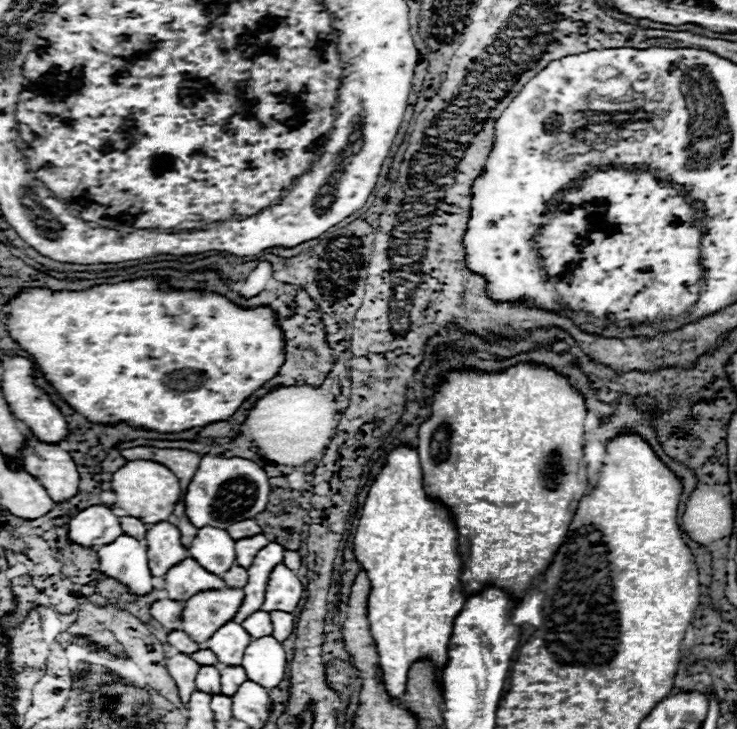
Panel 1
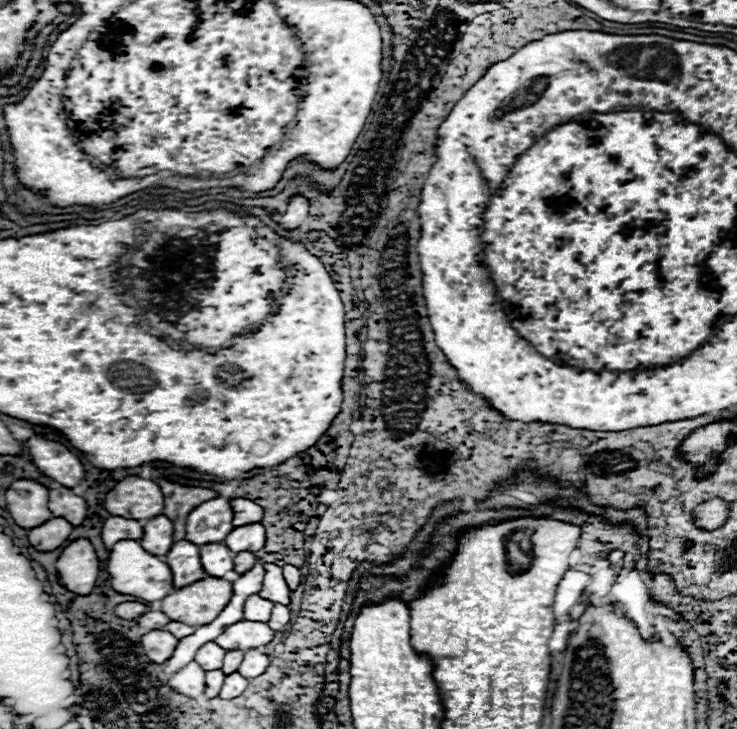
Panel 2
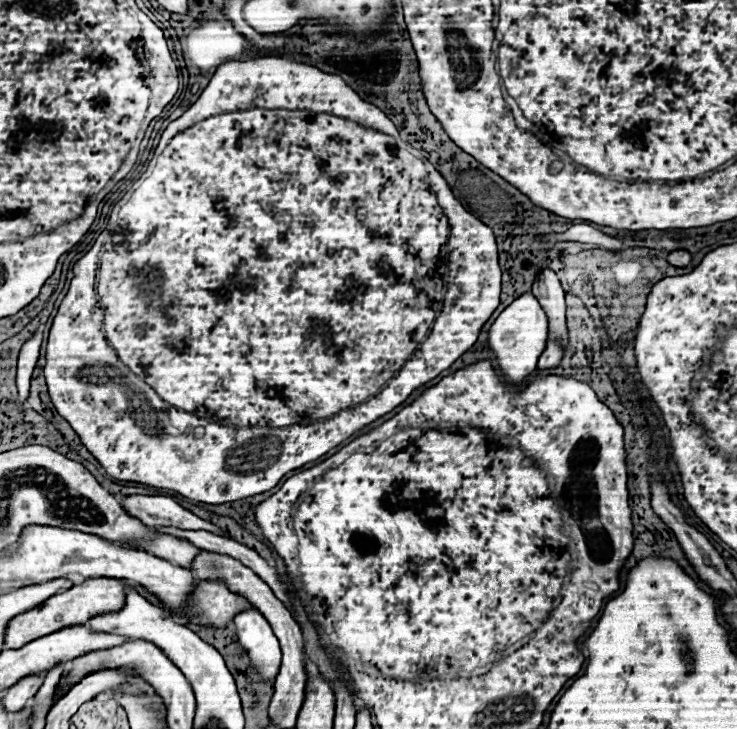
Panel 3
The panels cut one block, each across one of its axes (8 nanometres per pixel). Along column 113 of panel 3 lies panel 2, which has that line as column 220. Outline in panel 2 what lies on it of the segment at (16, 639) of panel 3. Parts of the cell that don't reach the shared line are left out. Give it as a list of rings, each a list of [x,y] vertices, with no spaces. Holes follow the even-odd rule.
[[[208,576],[202,582],[194,582],[194,586],[184,586],[166,596],[162,600],[162,612],[176,622],[204,626],[224,610],[230,596],[232,582]]]

